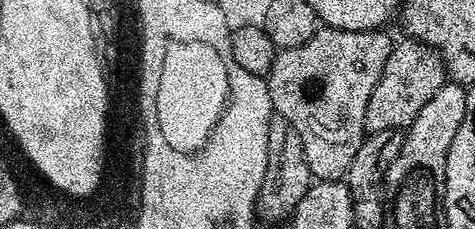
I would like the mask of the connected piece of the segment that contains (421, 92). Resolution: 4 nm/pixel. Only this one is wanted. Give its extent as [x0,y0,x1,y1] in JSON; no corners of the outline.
[364,38,446,134]

